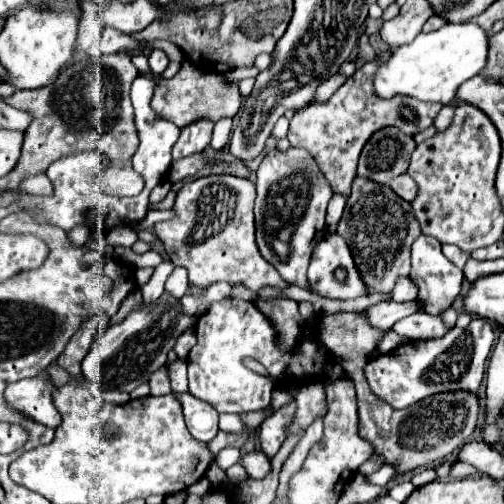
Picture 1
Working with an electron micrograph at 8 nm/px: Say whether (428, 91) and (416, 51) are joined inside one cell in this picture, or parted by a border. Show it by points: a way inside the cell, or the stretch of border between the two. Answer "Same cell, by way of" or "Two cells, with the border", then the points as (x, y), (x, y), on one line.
Same cell, by way of (428, 70)

